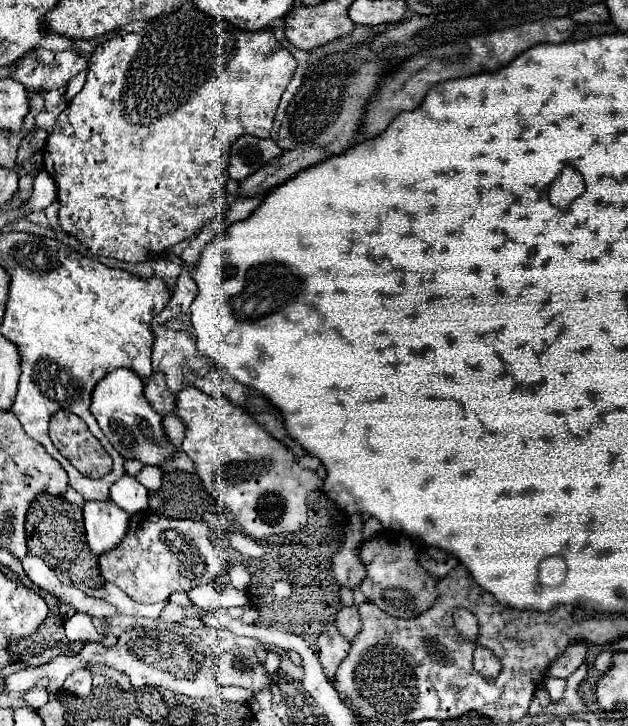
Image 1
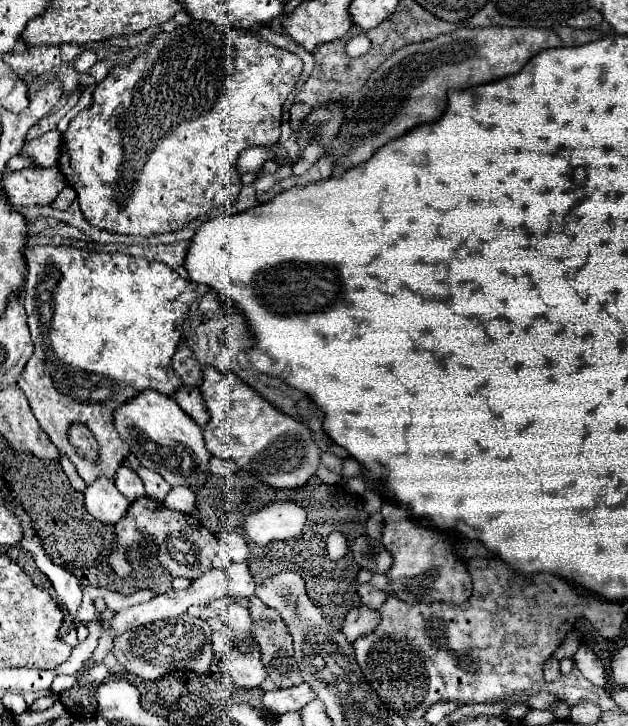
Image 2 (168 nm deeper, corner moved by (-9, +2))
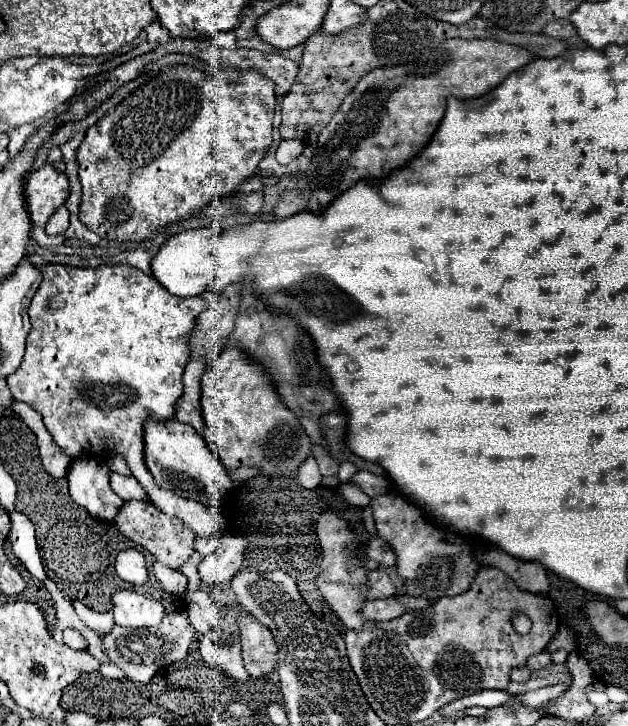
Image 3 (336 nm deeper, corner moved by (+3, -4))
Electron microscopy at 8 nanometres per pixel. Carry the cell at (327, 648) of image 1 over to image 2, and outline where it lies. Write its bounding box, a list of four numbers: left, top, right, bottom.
[342,607,378,643]

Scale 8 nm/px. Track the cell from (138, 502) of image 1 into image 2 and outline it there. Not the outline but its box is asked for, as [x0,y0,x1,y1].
[114,465,146,503]

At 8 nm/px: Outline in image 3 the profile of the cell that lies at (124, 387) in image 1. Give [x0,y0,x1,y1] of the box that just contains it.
[144,421,232,507]

